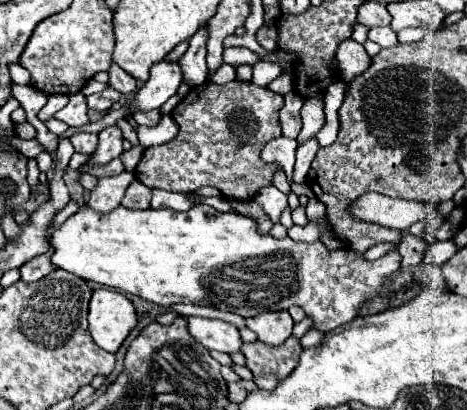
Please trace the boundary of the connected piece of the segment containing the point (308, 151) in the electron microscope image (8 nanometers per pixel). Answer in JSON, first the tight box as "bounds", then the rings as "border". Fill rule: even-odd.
{"bounds":[294,136,320,184],"border":[[[316,136],[308,138],[302,146],[298,146],[296,164],[294,164],[294,182],[300,182],[300,184],[306,182],[306,176],[308,176],[308,170],[310,170],[310,162],[314,160],[318,148],[320,148],[320,144],[318,144]]]}

